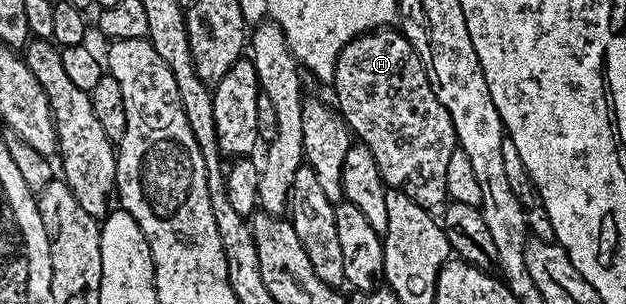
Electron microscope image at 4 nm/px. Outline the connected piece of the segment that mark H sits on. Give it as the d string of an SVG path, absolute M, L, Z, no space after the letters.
M393 27L372 29L369 33L359 34L351 43L347 43L347 47L343 47L343 51L335 63L335 75L331 82L333 93L337 96L337 103L335 102L335 105L341 116L345 118L346 124L352 130L352 136L360 144L366 145L371 151L371 155L375 155L375 163L379 167L381 178L384 179L386 186L390 189L403 191L403 195L415 199L415 203L419 203L419 207L423 207L423 211L427 211L433 217L441 219L445 215L446 206L451 201L447 191L447 163L451 160L453 150L458 148L455 127L451 123L451 115L447 115L447 107L443 107L443 103L439 103L439 99L435 99L435 91L431 91L425 65L421 62L421 56L415 51L412 40L406 34L404 37L403 34L396 33L395 30L396 28Z

